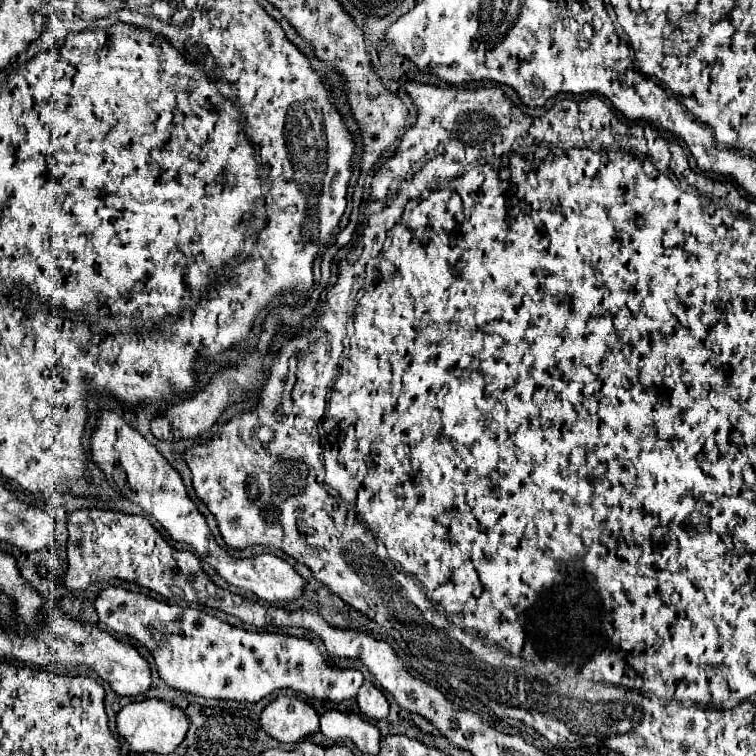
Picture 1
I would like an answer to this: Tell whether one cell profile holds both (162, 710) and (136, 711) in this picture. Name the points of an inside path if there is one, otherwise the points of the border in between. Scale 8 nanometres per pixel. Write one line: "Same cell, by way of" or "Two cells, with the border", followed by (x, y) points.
Same cell, by way of (149, 711)

